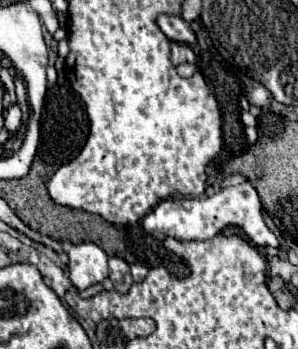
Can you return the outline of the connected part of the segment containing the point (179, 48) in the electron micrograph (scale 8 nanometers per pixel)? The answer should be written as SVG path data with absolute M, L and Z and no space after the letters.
M173 44L173 52L171 52L171 62L175 66L183 64L183 62L189 62L189 64L195 64L197 62L197 56L195 52L189 48L189 46L183 46L183 44Z

